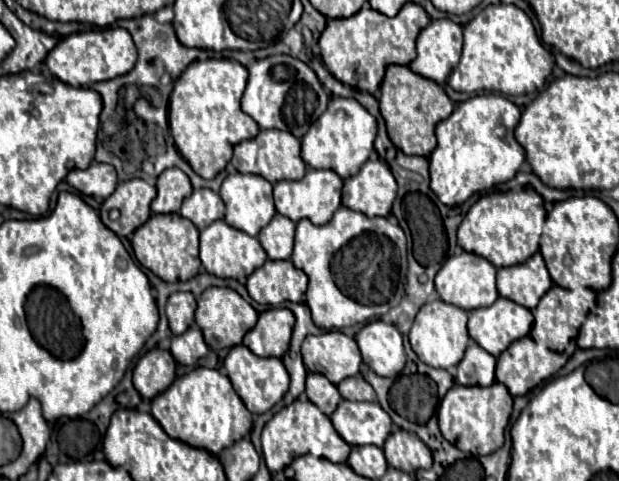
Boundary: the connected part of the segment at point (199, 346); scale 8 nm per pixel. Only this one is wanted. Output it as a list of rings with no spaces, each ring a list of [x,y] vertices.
[[[197,325],[187,329],[187,333],[175,335],[171,341],[171,355],[181,365],[195,365],[207,353],[209,353],[209,347],[205,345],[203,333]]]

